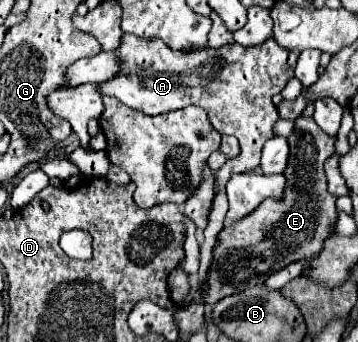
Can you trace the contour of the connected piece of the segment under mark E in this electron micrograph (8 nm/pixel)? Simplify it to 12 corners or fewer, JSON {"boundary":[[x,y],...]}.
{"boundary":[[310,116],[288,136],[284,194],[220,232],[202,294],[316,258],[338,210]]}

